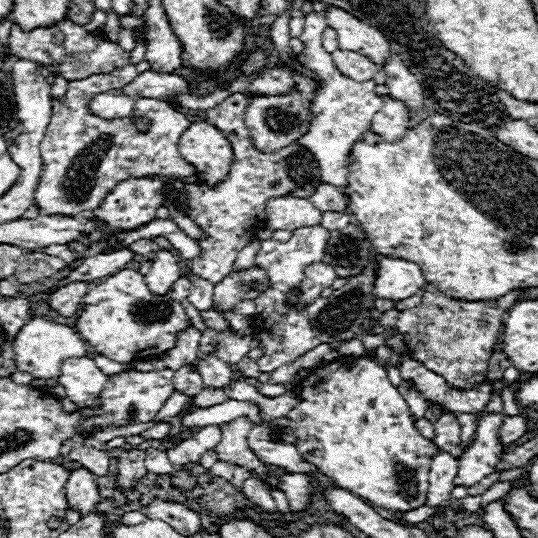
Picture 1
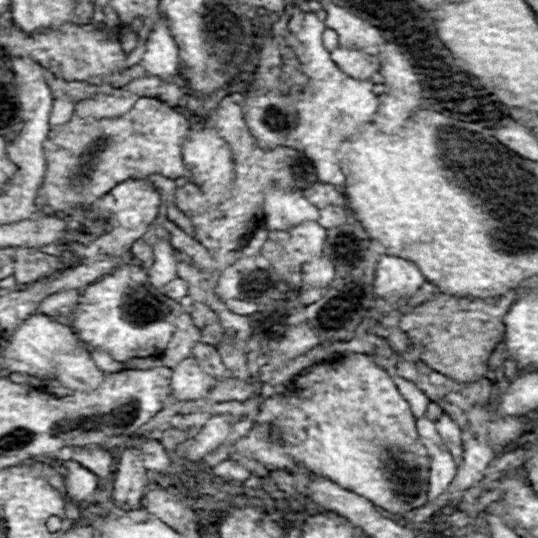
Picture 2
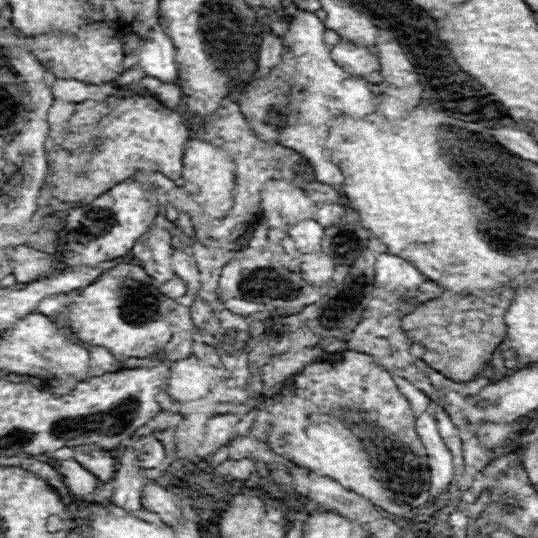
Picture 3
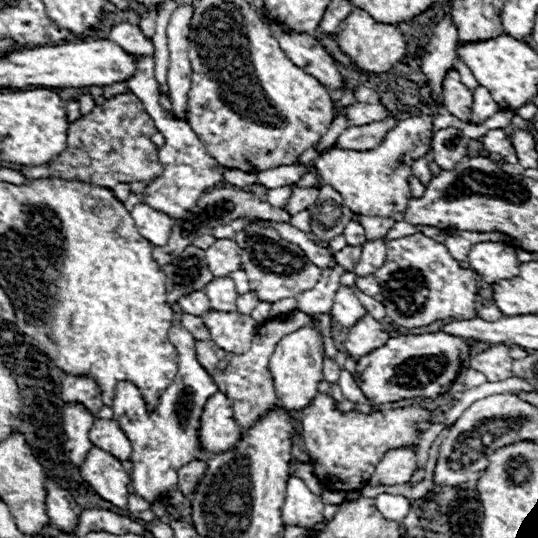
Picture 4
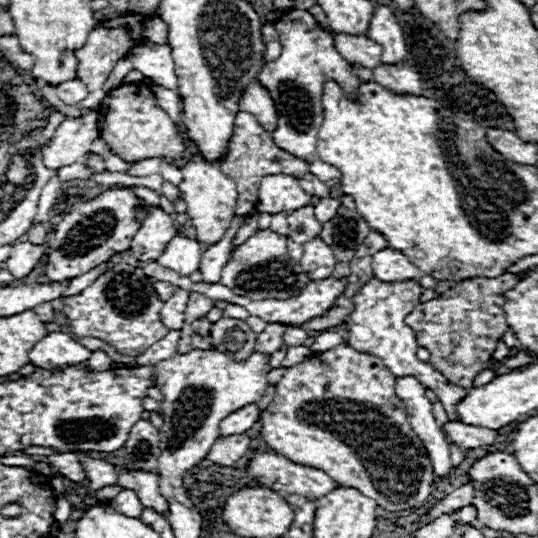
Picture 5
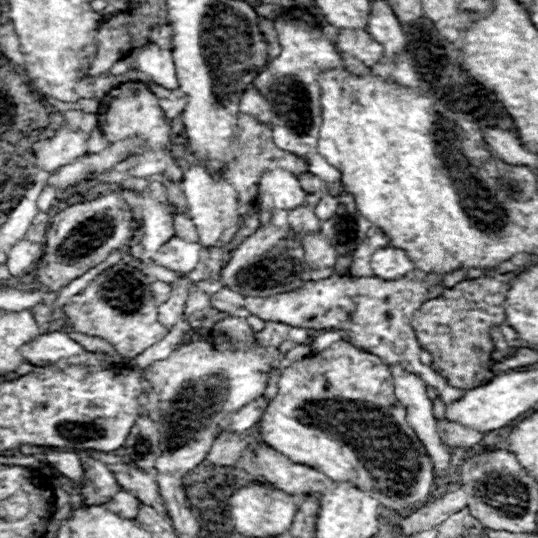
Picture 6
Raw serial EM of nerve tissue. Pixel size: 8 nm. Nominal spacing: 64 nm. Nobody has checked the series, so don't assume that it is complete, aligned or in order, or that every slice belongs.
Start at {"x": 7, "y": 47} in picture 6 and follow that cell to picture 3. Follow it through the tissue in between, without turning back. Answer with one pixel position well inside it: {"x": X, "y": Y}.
{"x": 27, "y": 160}

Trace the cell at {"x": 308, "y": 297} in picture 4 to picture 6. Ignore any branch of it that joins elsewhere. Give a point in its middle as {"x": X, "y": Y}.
{"x": 215, "y": 261}

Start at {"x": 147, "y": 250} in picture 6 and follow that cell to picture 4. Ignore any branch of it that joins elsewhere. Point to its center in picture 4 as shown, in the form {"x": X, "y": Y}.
{"x": 367, "y": 333}

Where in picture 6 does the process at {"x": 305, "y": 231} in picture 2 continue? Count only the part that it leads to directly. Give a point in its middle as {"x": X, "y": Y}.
{"x": 303, "y": 220}

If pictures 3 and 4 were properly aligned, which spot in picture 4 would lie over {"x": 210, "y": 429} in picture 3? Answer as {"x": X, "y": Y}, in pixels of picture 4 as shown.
{"x": 381, "y": 141}

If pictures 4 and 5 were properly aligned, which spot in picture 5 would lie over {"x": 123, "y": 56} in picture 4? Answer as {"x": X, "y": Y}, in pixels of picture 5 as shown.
{"x": 481, "y": 416}

